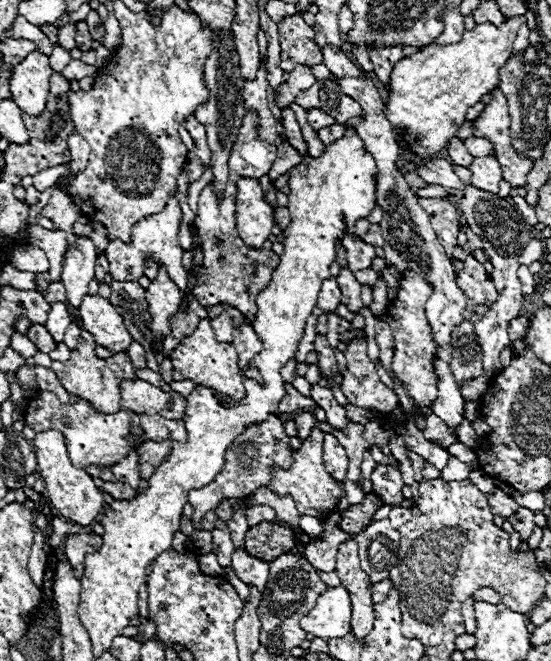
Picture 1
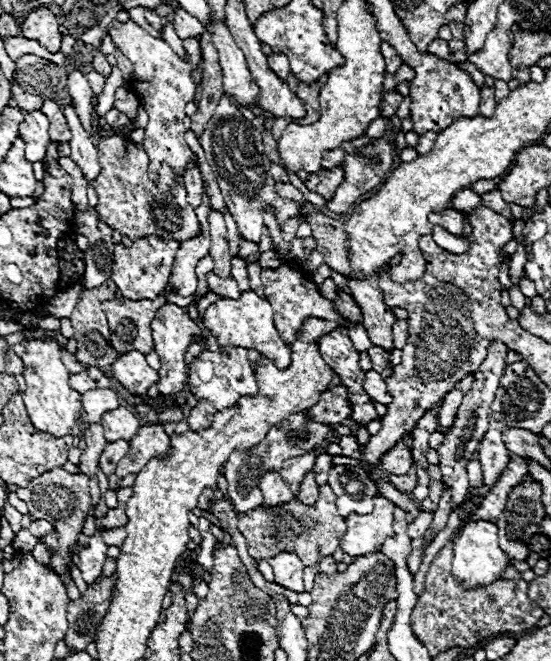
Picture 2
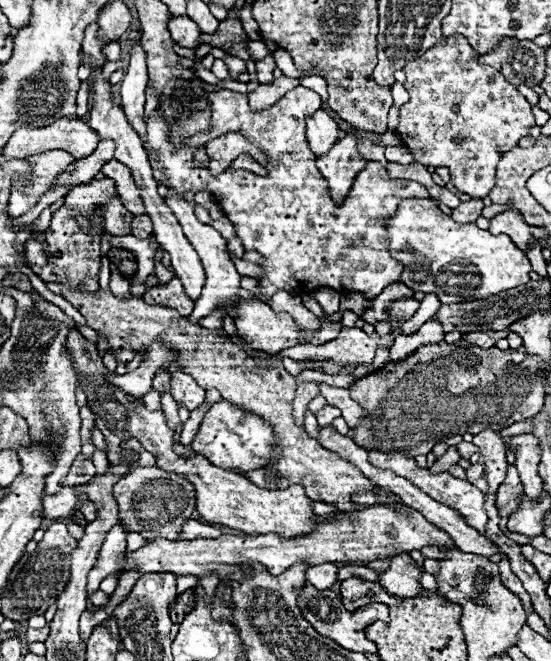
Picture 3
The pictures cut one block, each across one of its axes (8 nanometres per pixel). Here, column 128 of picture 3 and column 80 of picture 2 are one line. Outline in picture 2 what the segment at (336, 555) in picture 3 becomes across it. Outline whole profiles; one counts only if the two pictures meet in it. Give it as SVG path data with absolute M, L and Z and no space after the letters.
M96 532L90 540L88 540L88 546L84 550L80 550L78 558L80 558L80 570L82 570L82 576L84 580L90 584L98 578L98 574L102 572L102 566L106 562L106 542L102 540L102 534Z

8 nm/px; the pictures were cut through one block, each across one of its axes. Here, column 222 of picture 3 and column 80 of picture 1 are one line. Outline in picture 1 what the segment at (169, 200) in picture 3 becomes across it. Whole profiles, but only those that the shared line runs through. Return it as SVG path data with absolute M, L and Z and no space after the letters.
M78 238L76 246L68 248L62 264L62 284L66 288L66 304L78 308L88 294L88 282L94 278L96 250L90 238Z

